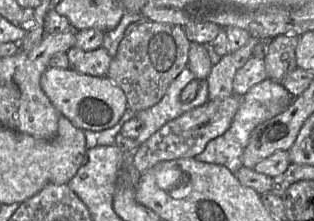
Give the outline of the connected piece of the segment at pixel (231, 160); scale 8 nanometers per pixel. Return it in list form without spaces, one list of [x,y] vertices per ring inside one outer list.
[[[269,77],[255,84],[242,96],[241,104],[228,130],[212,139],[195,159],[225,166],[235,175],[243,167],[243,153],[252,131],[266,120],[283,113],[293,99],[294,97],[280,83],[271,80]]]

